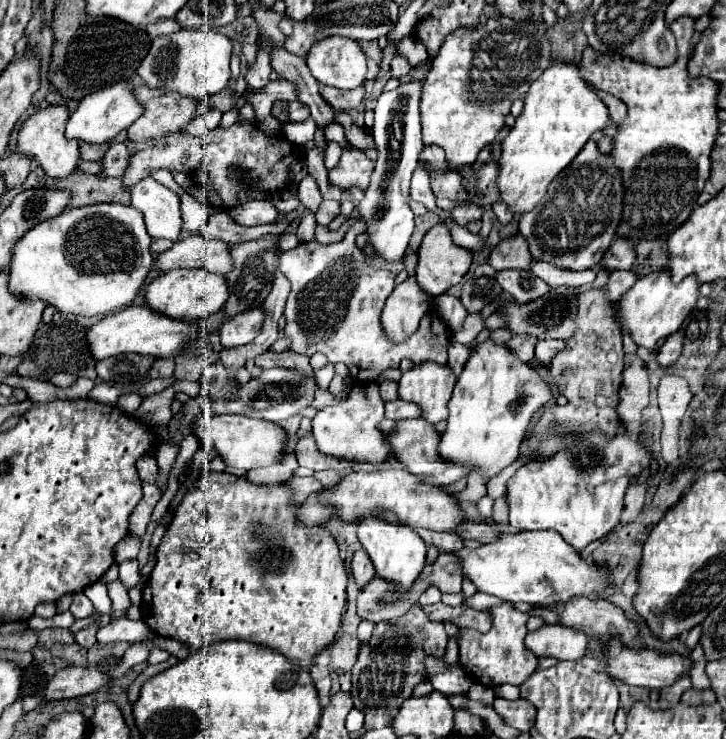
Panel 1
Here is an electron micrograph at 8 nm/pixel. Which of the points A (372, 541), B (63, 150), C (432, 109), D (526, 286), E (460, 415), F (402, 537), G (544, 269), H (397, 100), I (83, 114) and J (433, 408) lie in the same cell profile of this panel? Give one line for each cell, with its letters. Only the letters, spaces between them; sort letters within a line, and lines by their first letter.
A F
B
C
D
E
G
H
I
J

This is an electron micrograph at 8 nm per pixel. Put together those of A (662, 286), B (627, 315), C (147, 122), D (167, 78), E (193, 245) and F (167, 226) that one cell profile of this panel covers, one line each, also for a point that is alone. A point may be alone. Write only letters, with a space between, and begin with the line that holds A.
A B
C
D
E
F

